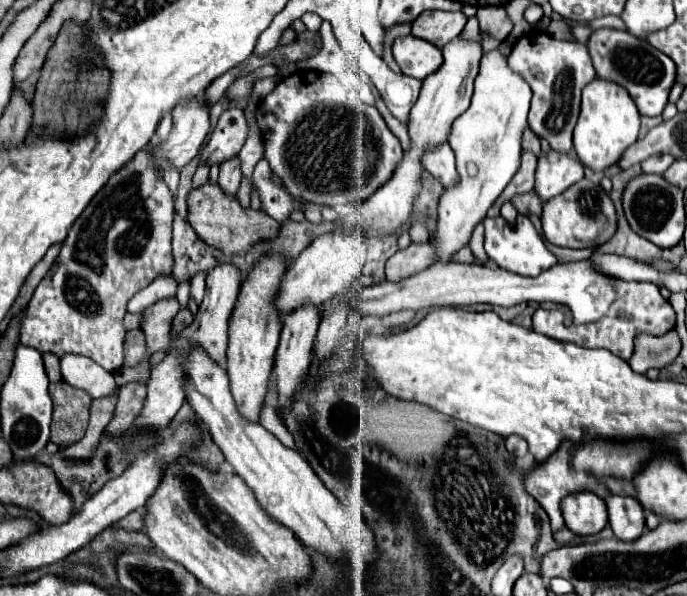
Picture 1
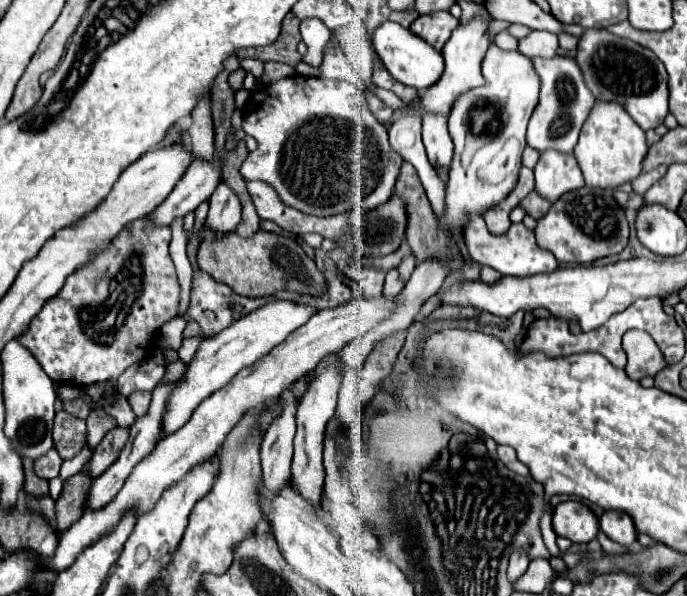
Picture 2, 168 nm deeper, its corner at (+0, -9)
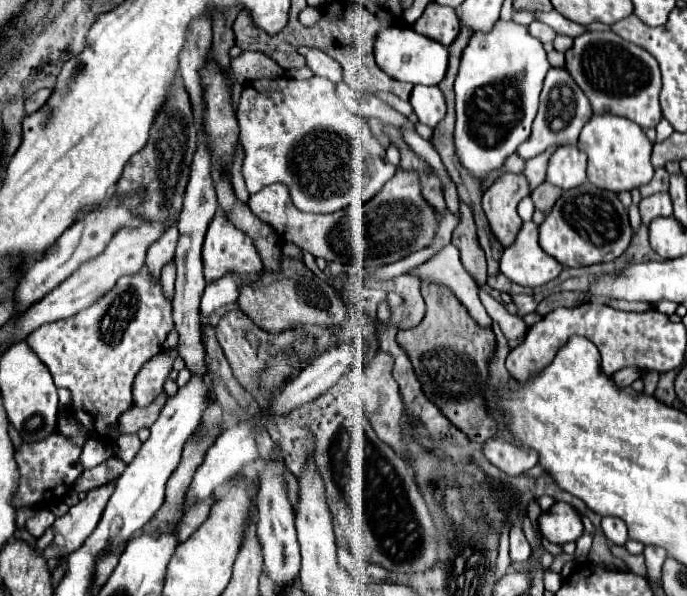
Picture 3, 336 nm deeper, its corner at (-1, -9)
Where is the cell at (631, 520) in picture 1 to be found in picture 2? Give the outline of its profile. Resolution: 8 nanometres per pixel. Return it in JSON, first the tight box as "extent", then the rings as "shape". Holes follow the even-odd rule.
{"extent":[600,510,638,548],"shape":[[[606,510],[600,518],[600,530],[614,542],[630,548],[636,546],[638,532],[634,528],[634,522],[630,520],[628,514],[620,510]]]}

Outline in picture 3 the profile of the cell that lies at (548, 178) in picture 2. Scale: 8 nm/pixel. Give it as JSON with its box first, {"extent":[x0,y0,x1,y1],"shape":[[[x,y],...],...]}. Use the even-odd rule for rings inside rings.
{"extent":[547,146,587,190],"shape":[[[561,146],[549,160],[547,182],[561,190],[577,188],[585,182],[587,156],[577,146]]]}

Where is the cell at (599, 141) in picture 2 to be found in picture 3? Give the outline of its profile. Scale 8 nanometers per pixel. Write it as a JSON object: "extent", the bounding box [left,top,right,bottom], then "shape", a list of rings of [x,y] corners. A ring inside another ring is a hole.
{"extent":[577,114,653,192],"shape":[[[595,114],[581,130],[577,146],[589,156],[587,180],[601,190],[613,190],[613,192],[633,190],[647,184],[653,178],[653,166],[651,166],[653,144],[645,136],[645,132],[627,118],[613,114]]]}

